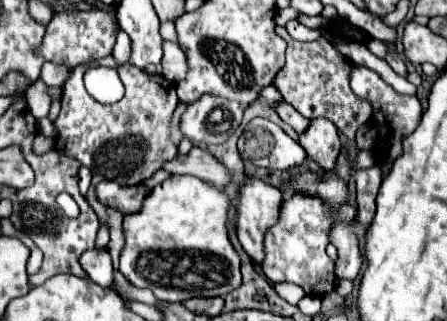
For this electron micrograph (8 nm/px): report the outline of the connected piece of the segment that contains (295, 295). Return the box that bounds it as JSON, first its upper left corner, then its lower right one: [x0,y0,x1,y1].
[273,283,305,305]

